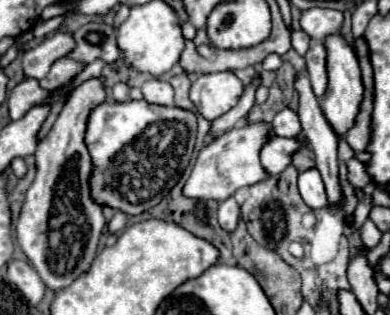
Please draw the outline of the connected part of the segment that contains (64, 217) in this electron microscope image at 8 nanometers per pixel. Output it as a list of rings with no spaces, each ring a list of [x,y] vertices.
[[[103,76],[85,80],[71,92],[49,134],[37,144],[37,176],[25,196],[25,204],[17,222],[17,240],[31,266],[53,292],[59,292],[63,286],[75,282],[79,274],[87,274],[97,256],[99,236],[105,226],[101,212],[103,208],[89,198],[87,180],[91,174],[91,160],[83,144],[87,118],[103,100]]]

